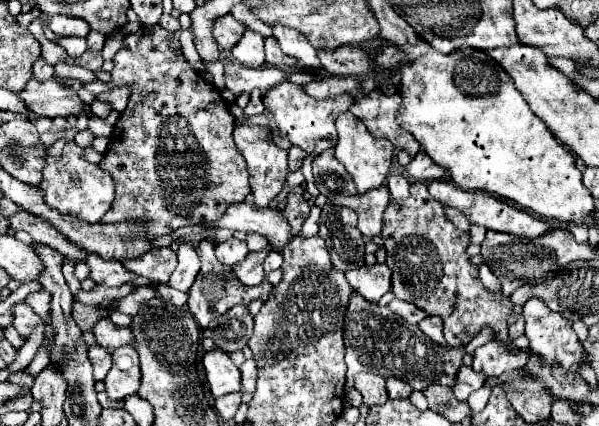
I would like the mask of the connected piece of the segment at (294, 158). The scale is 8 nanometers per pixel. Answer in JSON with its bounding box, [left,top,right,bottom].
[289,147,307,169]

